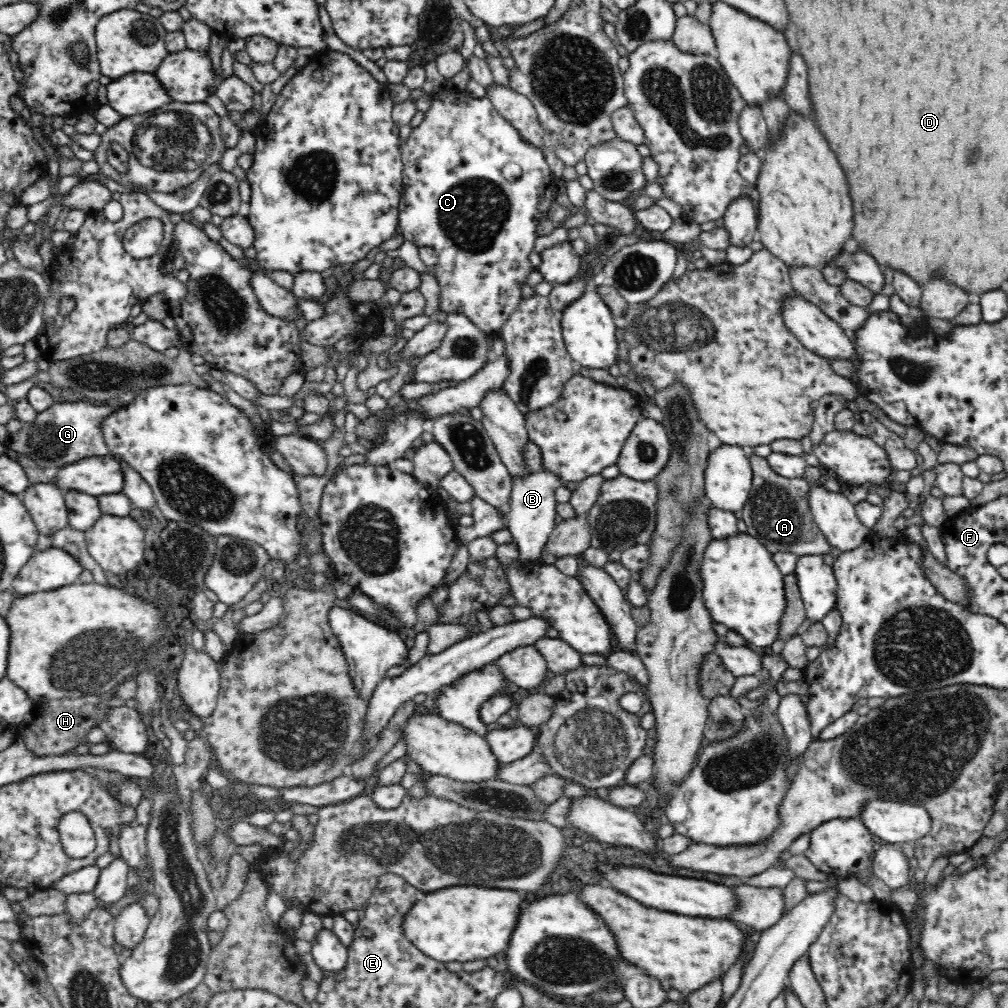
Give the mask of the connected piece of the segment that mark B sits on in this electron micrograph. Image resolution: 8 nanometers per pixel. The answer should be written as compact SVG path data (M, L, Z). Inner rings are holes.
M542 469L526 476L512 480L512 498L506 508L499 510L499 516L504 521L518 547L520 562L539 561L548 540L559 519L556 508L556 488L565 486L560 475L550 469Z

